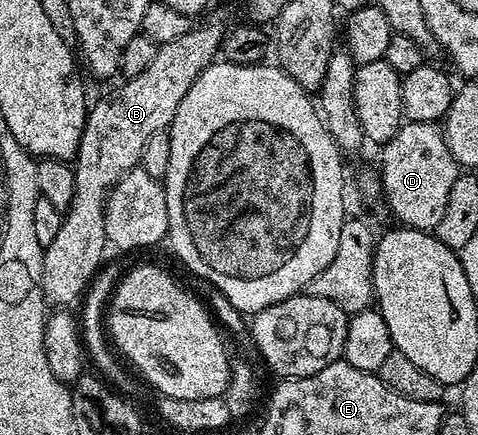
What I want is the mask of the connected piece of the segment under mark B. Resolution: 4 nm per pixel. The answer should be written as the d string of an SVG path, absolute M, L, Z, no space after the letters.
M201 25L190 27L179 39L171 39L171 43L158 46L154 59L146 70L139 75L124 80L121 87L101 98L94 106L90 106L85 116L83 135L80 136L77 154L73 160L75 191L69 208L64 212L59 232L50 245L44 246L43 275L41 276L41 292L46 302L53 307L69 307L72 301L82 296L89 288L90 282L102 268L101 256L107 250L104 203L108 192L122 175L140 164L143 145L153 134L164 132L175 119L175 111L179 111L179 103L183 103L183 95L191 91L191 83L199 79L199 75L218 60L223 36L223 29L217 25Z

